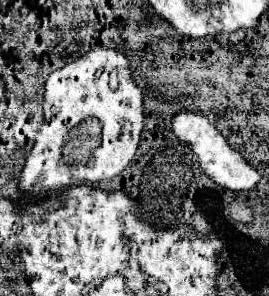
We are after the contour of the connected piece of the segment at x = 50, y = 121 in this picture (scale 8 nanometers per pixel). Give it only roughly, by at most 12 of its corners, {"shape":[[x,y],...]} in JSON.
{"shape":[[95,47],[45,83],[45,123],[19,191],[115,179],[143,97]]}

